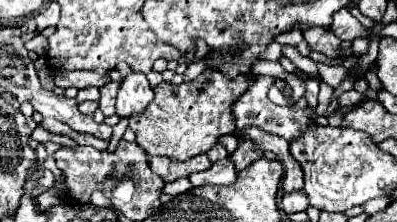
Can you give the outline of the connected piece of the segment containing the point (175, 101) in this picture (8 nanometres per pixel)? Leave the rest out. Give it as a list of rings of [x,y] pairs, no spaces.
[[[203,70],[195,80],[187,80],[181,84],[161,82],[153,88],[155,98],[141,112],[129,118],[129,128],[137,134],[135,142],[147,154],[171,156],[177,160],[187,160],[197,154],[205,154],[209,148],[217,144],[217,138],[223,134],[231,134],[235,130],[233,118],[233,102],[253,84],[255,80],[247,74],[239,74],[229,78],[219,70]]]

